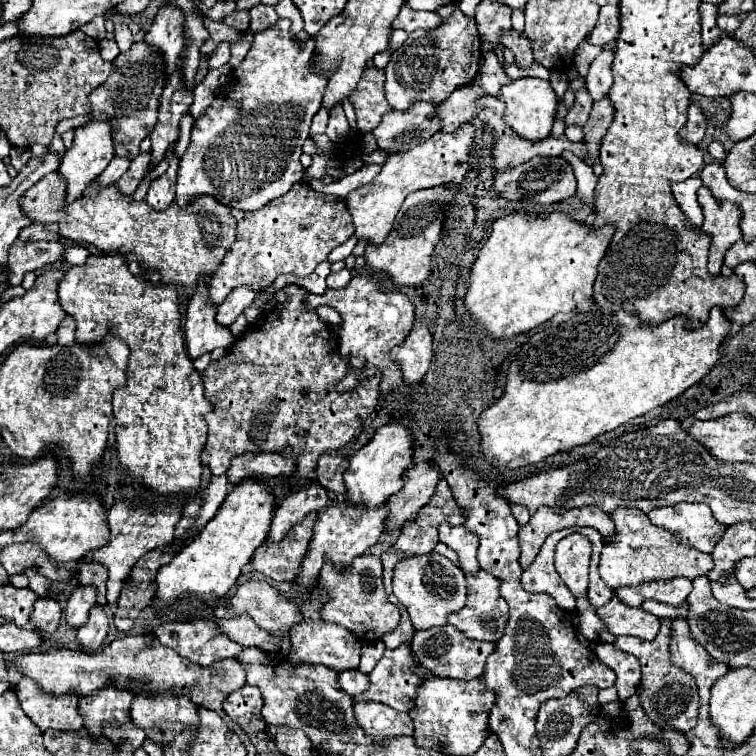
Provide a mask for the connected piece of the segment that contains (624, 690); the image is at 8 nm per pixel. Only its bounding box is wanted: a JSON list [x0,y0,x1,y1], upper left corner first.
[594,644,640,702]

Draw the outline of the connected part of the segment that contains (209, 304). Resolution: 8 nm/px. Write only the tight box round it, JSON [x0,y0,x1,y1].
[184,278,234,360]

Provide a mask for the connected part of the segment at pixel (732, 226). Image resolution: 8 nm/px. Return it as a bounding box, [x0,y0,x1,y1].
[698,186,742,274]

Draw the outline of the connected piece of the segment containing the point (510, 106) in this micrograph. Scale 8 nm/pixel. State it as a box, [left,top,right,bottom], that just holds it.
[502,78,558,142]

